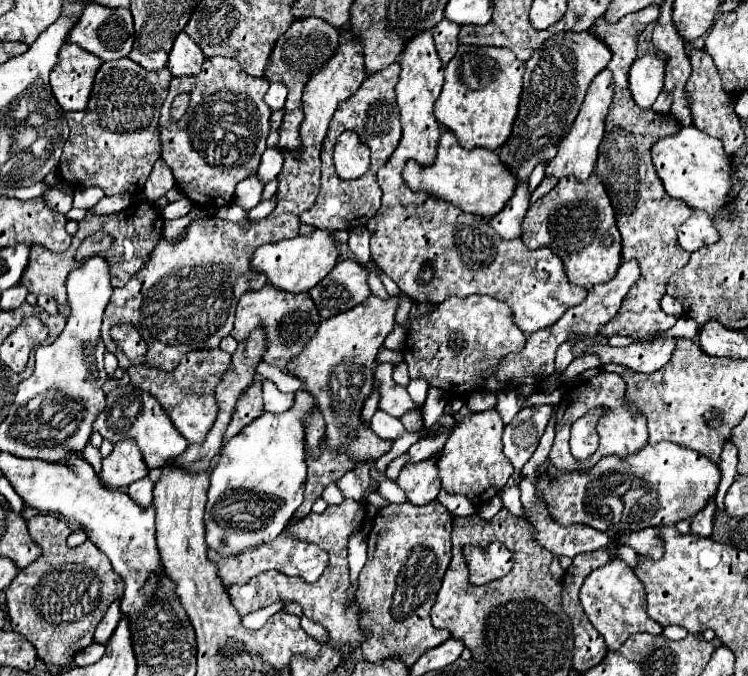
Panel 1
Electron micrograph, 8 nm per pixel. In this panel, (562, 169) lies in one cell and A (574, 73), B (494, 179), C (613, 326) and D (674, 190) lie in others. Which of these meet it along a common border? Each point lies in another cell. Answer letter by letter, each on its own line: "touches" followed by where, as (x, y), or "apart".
A: touches (576, 115)
B: apart
C: touches (605, 118)
D: apart

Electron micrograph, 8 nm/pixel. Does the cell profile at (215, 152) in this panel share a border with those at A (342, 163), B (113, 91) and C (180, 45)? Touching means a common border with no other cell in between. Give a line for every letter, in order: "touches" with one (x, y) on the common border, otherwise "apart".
A: apart
B: touches (160, 143)
C: touches (191, 75)

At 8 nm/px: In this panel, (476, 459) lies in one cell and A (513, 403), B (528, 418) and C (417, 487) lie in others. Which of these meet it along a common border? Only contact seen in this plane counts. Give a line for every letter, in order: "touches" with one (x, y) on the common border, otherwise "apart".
A: touches (500, 415)
B: touches (503, 450)
C: touches (439, 473)

